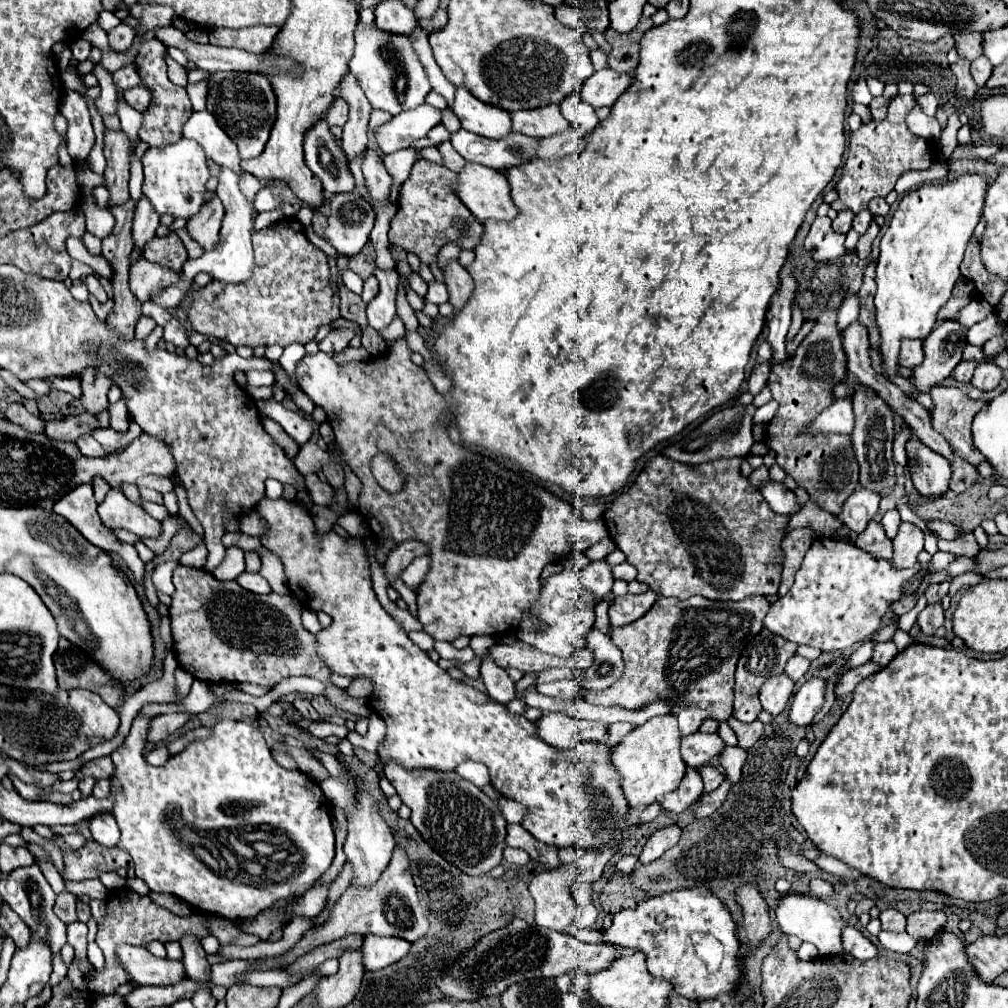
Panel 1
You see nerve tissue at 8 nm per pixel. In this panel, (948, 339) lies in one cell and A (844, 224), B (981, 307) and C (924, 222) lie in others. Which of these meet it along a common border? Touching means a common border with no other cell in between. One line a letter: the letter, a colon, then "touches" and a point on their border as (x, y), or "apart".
A: apart
B: touches (960, 323)
C: touches (930, 332)

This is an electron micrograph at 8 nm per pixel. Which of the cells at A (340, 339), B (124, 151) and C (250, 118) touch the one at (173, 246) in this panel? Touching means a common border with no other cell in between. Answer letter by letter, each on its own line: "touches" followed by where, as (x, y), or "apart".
A: apart
B: apart
C: apart

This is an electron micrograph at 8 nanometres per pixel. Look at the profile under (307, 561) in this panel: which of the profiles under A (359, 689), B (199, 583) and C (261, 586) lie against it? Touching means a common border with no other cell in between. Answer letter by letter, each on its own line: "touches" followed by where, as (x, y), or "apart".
A: touches (370, 681)
B: touches (321, 656)
C: apart

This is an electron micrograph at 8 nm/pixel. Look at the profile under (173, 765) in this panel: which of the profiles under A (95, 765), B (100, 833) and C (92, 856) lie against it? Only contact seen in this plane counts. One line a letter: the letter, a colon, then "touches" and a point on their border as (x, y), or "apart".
A: touches (113, 765)
B: touches (117, 826)
C: touches (128, 853)

